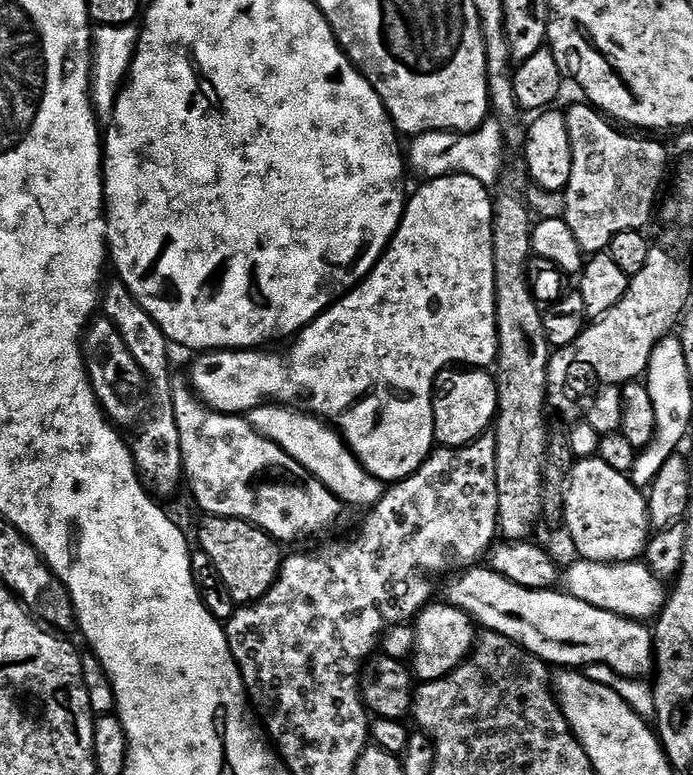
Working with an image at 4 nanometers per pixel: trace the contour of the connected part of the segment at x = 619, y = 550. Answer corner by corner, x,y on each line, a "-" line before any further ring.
599,455
577,459
571,465
564,488
563,523
568,524
572,544
580,551
579,555
594,563
635,561
650,539
645,493
633,485
625,473
608,466

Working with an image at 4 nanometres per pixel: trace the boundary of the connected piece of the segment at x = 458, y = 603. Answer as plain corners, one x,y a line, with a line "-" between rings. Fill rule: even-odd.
473,566
449,580
452,581
448,584
447,603
455,608
461,608
475,618
481,629
510,638
515,644
521,644
527,652
534,654
549,666
560,664
556,666
567,666
572,670
580,670
585,666
603,666
605,669
613,668
622,678
644,678
647,672
649,675
653,671
654,632
647,623
629,620
618,614
598,609
597,606
587,605
586,602
579,601
578,598
562,590
540,591
523,588
514,581
507,580
502,574
492,571
488,566

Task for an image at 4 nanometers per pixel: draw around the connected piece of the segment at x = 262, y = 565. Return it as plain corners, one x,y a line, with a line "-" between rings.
209,515
204,519
208,520
204,520
200,524
199,551
210,554
210,562
214,562
214,566
218,566
218,574
228,591
232,593
233,601
237,605
243,606
259,600
261,596
265,596
272,589
272,584
276,581
277,576
280,575
281,545
258,526
254,526
245,520
239,520
234,516

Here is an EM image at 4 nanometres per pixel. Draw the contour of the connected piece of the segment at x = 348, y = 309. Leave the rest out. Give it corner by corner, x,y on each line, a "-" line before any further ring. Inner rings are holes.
463,174
437,176
429,179
416,193
407,197
404,206
404,217
400,220
398,230
392,235
380,261
373,266
368,275
355,288
344,293
335,302
328,305
315,320
300,329
291,341
292,349
288,352
288,361
284,361
276,352
268,350
209,350
199,353
192,364
190,383
197,396
209,409
215,412
231,412
248,414
252,409
265,402
279,402
284,406
303,405
321,420
330,422
344,438
345,444
352,449
360,464
371,476
381,482
404,480
414,474
434,451
436,435
434,434
434,418
432,417
432,387
436,385
436,376
449,366
468,365
474,368
487,369
496,363
498,351
498,332
496,328
496,287
494,286
494,246
492,245
492,210
493,197
488,197
488,188
478,178

